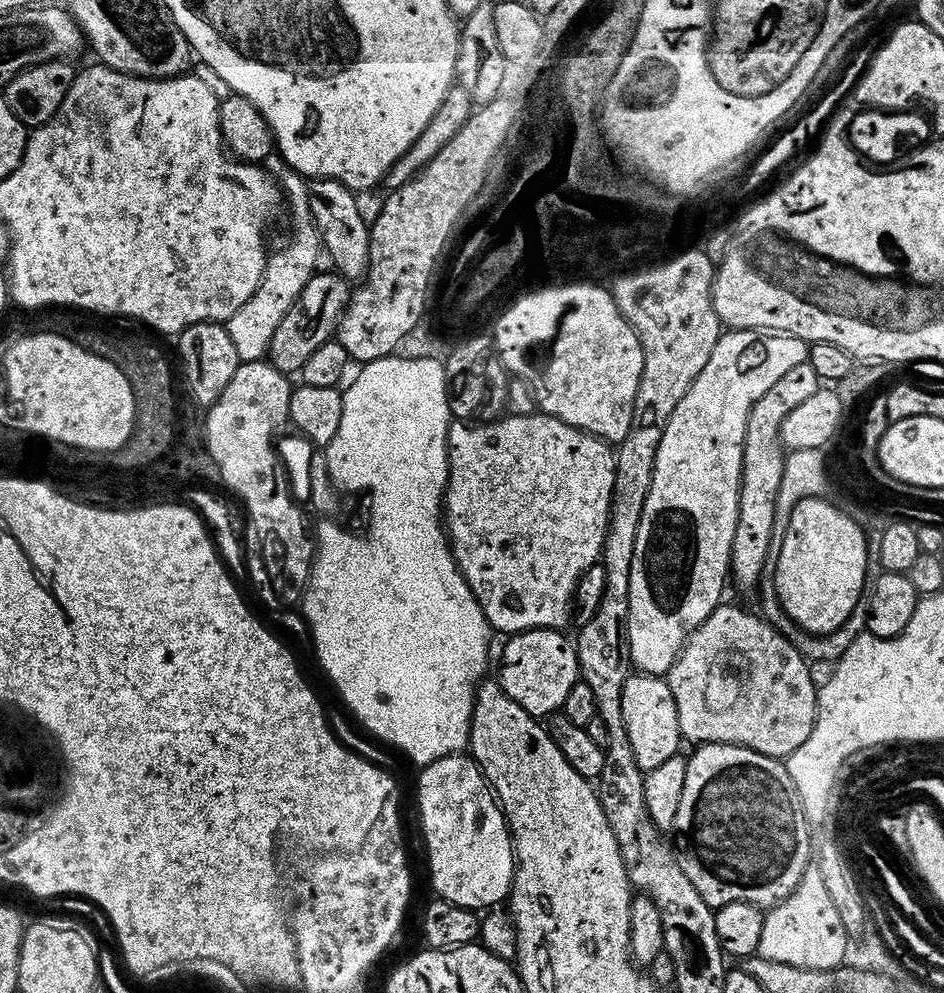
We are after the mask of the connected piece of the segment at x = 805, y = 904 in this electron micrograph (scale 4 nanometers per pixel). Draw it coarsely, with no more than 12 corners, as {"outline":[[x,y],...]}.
{"outline":[[809,875],[760,935],[759,955],[827,974],[850,939]]}

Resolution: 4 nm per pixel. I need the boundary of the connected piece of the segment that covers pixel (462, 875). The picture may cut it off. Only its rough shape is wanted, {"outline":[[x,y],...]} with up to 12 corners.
{"outline":[[475,760],[420,776],[432,888],[495,909],[516,887],[510,821]]}

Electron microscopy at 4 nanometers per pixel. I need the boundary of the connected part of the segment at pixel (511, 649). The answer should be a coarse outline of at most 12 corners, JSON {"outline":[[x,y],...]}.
{"outline":[[560,630],[513,636],[498,683],[533,718],[563,713],[581,683]]}

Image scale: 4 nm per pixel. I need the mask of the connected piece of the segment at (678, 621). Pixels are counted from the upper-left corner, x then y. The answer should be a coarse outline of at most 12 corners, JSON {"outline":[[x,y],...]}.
{"outline":[[737,331],[664,429],[626,636],[667,677],[721,607],[740,517],[732,444],[809,363]]}

